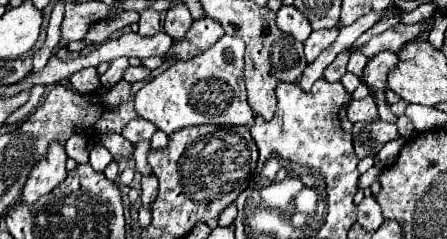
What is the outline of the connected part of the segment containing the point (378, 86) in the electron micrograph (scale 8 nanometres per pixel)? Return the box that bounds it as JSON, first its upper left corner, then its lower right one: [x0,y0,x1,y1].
[363,52,399,123]

